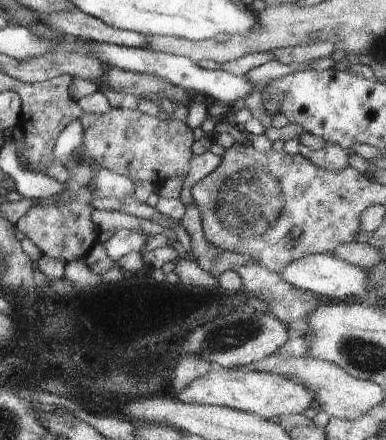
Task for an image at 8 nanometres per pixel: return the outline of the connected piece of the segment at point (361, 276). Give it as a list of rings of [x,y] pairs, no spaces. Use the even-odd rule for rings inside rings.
[[[329,253],[305,254],[305,256],[289,262],[283,268],[280,277],[287,284],[307,292],[315,293],[326,300],[361,297],[361,294],[365,291],[365,280],[367,280],[365,269],[347,264]]]

